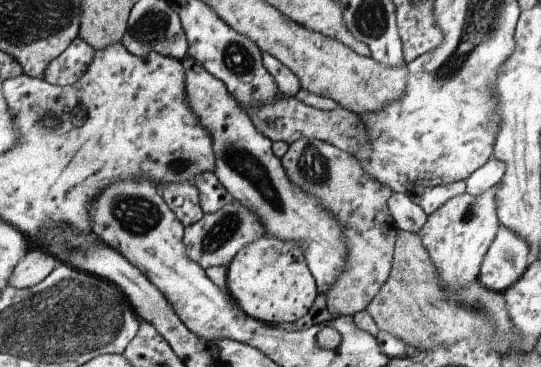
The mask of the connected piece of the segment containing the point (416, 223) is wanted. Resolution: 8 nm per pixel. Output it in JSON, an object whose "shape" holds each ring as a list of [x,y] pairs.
{"shape":[[[396,193],[391,196],[388,208],[398,225],[398,230],[417,233],[428,218],[428,215],[405,193]]]}

